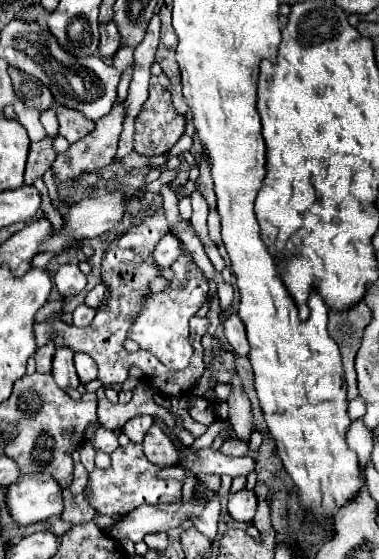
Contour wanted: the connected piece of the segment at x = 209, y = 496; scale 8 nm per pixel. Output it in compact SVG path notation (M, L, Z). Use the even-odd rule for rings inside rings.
M196 482L192 496L198 498L198 500L204 500L204 510L202 510L200 516L190 518L190 522L204 536L208 536L210 540L214 540L216 538L216 530L218 530L218 518L220 518L220 498L218 498L218 494L202 488L200 482Z

